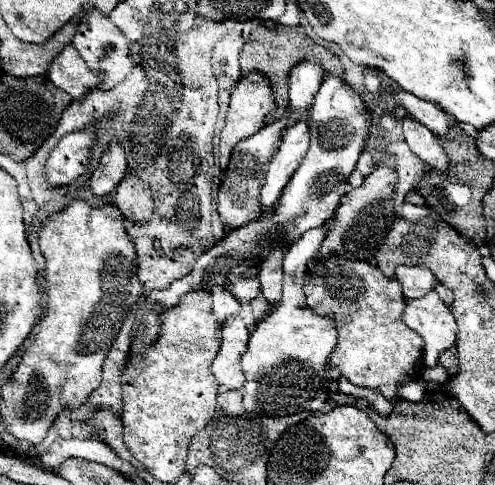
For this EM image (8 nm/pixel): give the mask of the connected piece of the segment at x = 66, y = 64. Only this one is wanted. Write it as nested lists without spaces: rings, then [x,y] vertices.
[[[69,44],[69,48],[65,48],[61,56],[53,60],[49,68],[49,78],[53,80],[53,84],[57,84],[57,88],[71,94],[75,102],[81,102],[87,92],[95,90],[104,80],[103,75],[97,74],[85,64],[73,44]]]

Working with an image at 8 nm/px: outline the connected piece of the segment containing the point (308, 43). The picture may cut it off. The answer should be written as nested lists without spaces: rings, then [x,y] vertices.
[[[275,24],[273,28],[267,28],[267,26],[257,26],[249,40],[245,42],[243,50],[241,50],[241,74],[243,76],[249,76],[251,72],[259,72],[263,74],[267,80],[269,80],[269,86],[273,90],[273,96],[275,96],[275,104],[277,108],[273,112],[269,112],[269,116],[265,116],[265,124],[271,124],[275,120],[279,120],[285,110],[287,110],[287,80],[289,80],[289,72],[295,64],[303,62],[303,60],[311,60],[315,64],[319,64],[323,68],[325,74],[333,74],[333,76],[339,76],[345,80],[345,72],[343,72],[343,66],[339,62],[339,58],[325,46],[319,46],[315,44],[301,26],[283,26],[283,24]]]

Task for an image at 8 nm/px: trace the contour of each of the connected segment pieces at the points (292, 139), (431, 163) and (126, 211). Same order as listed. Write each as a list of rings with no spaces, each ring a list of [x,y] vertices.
[[[301,120],[293,128],[289,128],[289,132],[285,132],[277,154],[269,162],[265,184],[259,194],[263,212],[271,210],[277,204],[281,190],[289,182],[289,176],[293,176],[293,172],[299,168],[307,146],[309,146],[309,126],[307,120]]]
[[[405,118],[403,134],[405,134],[405,142],[409,144],[409,148],[429,168],[435,168],[439,172],[447,172],[449,158],[447,158],[445,150],[441,148],[437,136],[433,132],[429,132],[429,128],[425,128],[423,124],[417,124],[417,120],[413,120],[413,118]]]
[[[129,174],[117,188],[115,206],[119,208],[123,218],[129,218],[135,224],[149,222],[153,214],[153,200],[149,188],[145,188],[145,184]]]

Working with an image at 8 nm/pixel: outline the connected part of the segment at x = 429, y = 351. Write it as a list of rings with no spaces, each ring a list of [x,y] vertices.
[[[435,290],[427,292],[423,298],[407,300],[403,320],[424,340],[423,364],[426,367],[435,366],[439,354],[455,344],[455,318]]]

